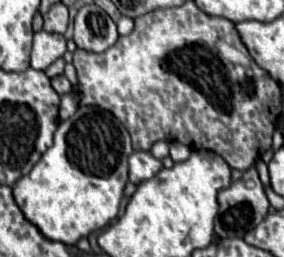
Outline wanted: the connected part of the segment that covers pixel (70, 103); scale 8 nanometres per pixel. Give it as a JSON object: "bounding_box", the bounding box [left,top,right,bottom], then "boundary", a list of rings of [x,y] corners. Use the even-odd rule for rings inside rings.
{"bounding_box":[59,96,79,120],"boundary":[[[63,96],[59,104],[59,120],[67,120],[69,116],[73,116],[77,106],[79,106],[79,100],[75,100],[75,96]]]}

